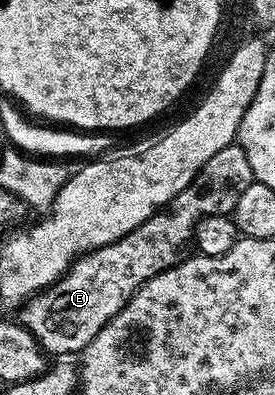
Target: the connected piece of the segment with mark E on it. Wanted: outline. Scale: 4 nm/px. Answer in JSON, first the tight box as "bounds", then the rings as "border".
{"bounds":[19,142,254,358],"border":[[[234,142],[226,146],[226,150],[218,150],[218,154],[214,154],[214,158],[210,158],[210,162],[202,166],[200,173],[190,182],[190,186],[186,186],[182,194],[178,194],[168,203],[166,210],[157,212],[155,216],[142,222],[142,226],[118,238],[118,242],[110,242],[106,246],[95,248],[92,252],[84,253],[83,256],[77,256],[60,279],[24,301],[19,309],[19,312],[21,311],[19,319],[24,327],[30,330],[30,334],[34,334],[34,338],[40,341],[40,347],[45,353],[52,355],[53,352],[56,358],[68,358],[71,352],[83,353],[84,347],[95,338],[98,330],[102,330],[102,326],[106,326],[106,322],[110,322],[114,314],[124,309],[126,302],[130,302],[130,298],[138,291],[141,284],[185,259],[189,251],[187,248],[190,248],[196,235],[197,222],[203,216],[223,216],[231,213],[242,190],[246,190],[246,186],[250,186],[253,182],[254,173],[250,170],[247,151],[241,148],[239,143]]]}

